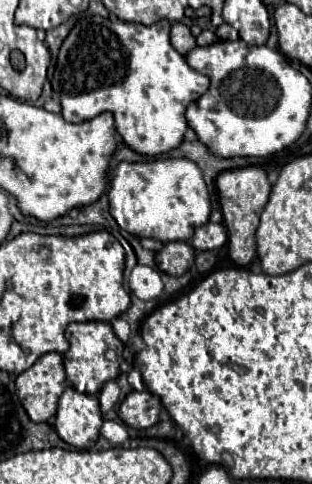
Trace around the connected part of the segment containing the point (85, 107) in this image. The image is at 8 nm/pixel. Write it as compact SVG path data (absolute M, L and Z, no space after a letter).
M83 16L59 48L51 82L63 100L61 116L67 122L85 122L101 112L113 112L117 133L135 152L157 156L175 150L187 130L185 108L207 92L209 78L193 70L171 46L169 30L169 20L143 26Z

